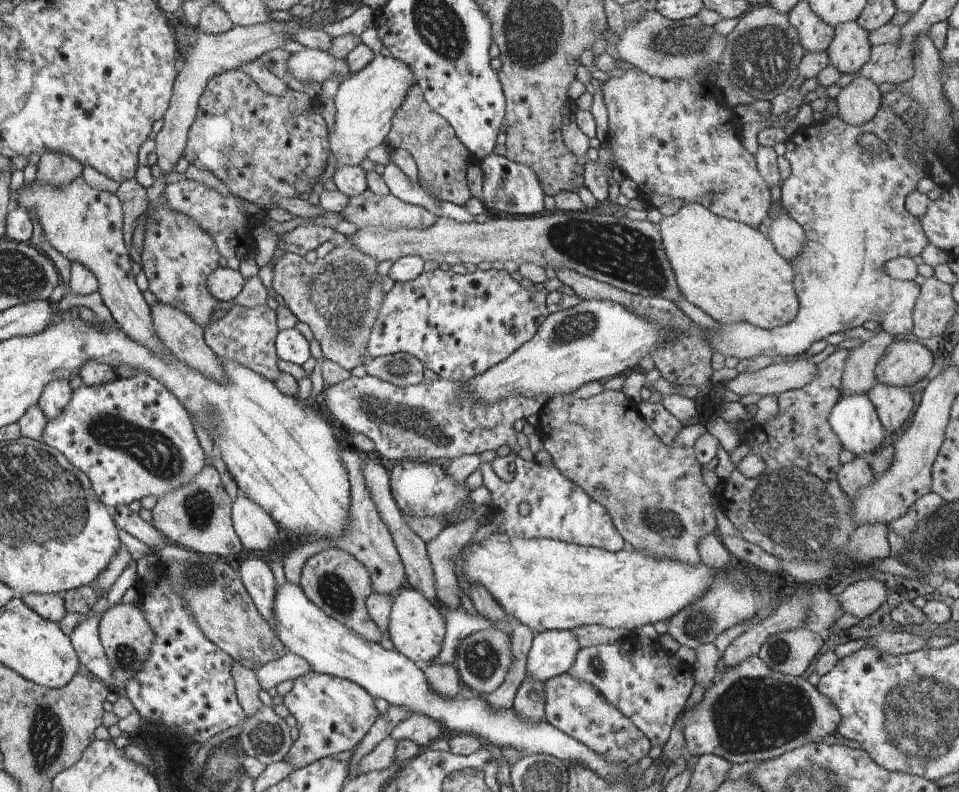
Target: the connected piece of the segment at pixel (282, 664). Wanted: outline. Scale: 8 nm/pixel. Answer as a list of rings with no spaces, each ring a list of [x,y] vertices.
[[[288,652],[278,660],[268,661],[256,671],[261,688],[268,690],[288,679],[297,679],[308,674],[311,670],[310,663],[297,654]]]

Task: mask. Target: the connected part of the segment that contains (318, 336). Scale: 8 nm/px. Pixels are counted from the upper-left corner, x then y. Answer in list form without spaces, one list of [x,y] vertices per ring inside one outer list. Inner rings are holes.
[[[348,239],[344,240],[343,244],[336,246],[334,251],[328,254],[324,259],[318,259],[317,262],[314,263],[312,263],[312,260],[306,260],[304,256],[300,256],[299,254],[284,253],[282,258],[273,266],[273,281],[271,287],[282,296],[286,303],[285,306],[294,313],[294,316],[312,329],[314,338],[320,343],[323,356],[325,356],[326,359],[330,359],[332,362],[339,364],[347,371],[353,368],[360,368],[360,364],[368,364],[372,360],[368,354],[368,341],[371,339],[372,331],[375,331],[376,321],[379,319],[383,300],[387,299],[389,293],[384,292],[384,276],[380,276],[380,260],[376,260],[370,255],[365,255],[364,252],[356,248],[356,245]]]

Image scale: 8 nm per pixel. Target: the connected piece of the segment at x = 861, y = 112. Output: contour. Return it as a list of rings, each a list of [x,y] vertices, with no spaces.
[[[862,73],[842,87],[836,98],[839,113],[837,114],[849,125],[858,126],[872,120],[881,107],[882,94],[878,85],[864,78]]]

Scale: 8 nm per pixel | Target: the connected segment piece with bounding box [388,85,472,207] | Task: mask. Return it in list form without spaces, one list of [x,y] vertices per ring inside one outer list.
[[[418,85],[408,91],[403,106],[396,111],[388,140],[392,148],[406,149],[413,156],[418,167],[420,186],[426,192],[439,194],[440,200],[461,207],[472,196],[466,181],[466,168],[472,154],[461,143],[452,125],[428,104]]]

